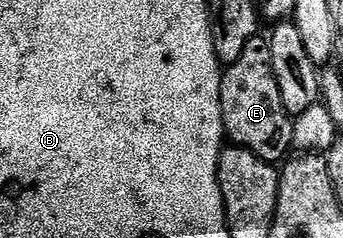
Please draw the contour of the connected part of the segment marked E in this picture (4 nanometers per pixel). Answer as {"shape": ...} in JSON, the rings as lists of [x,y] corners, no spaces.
{"shape":[[[257,44],[248,45],[241,58],[234,65],[228,66],[227,72],[224,74],[221,83],[221,114],[225,124],[225,135],[236,148],[245,149],[262,161],[278,163],[277,161],[282,160],[281,162],[284,162],[289,148],[294,148],[295,145],[293,139],[295,125],[281,102],[279,83],[275,79],[270,61],[271,54],[264,44]]]}

